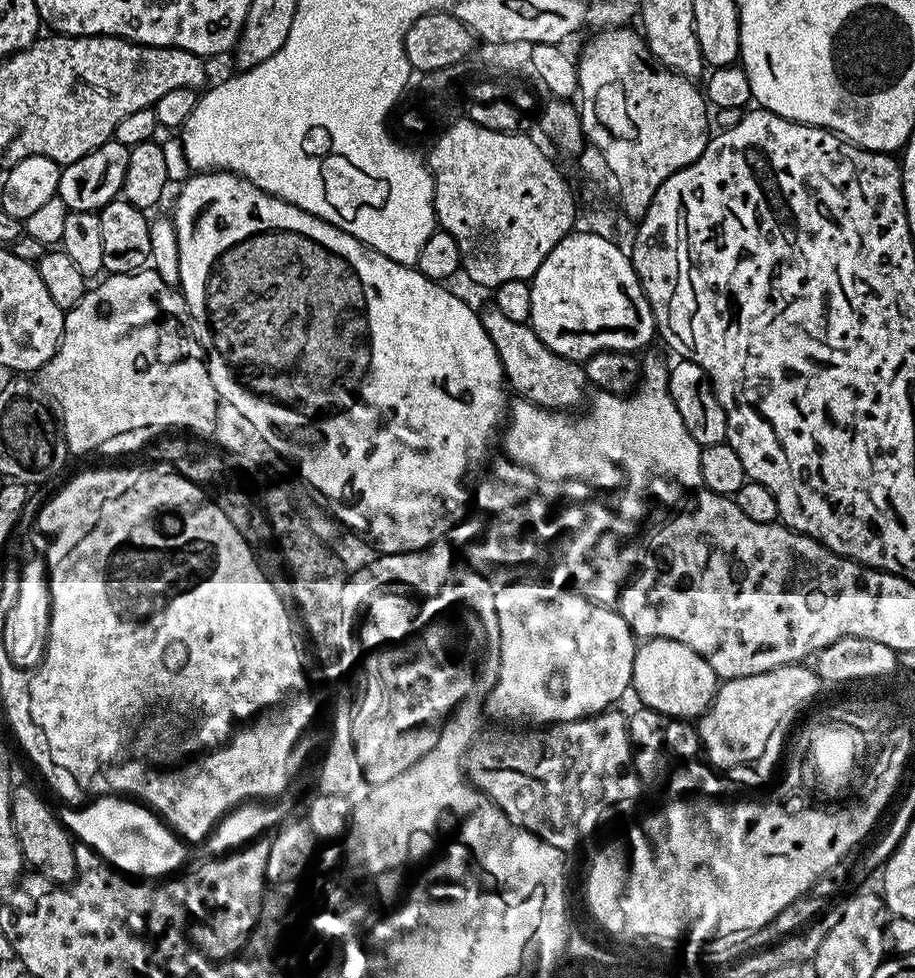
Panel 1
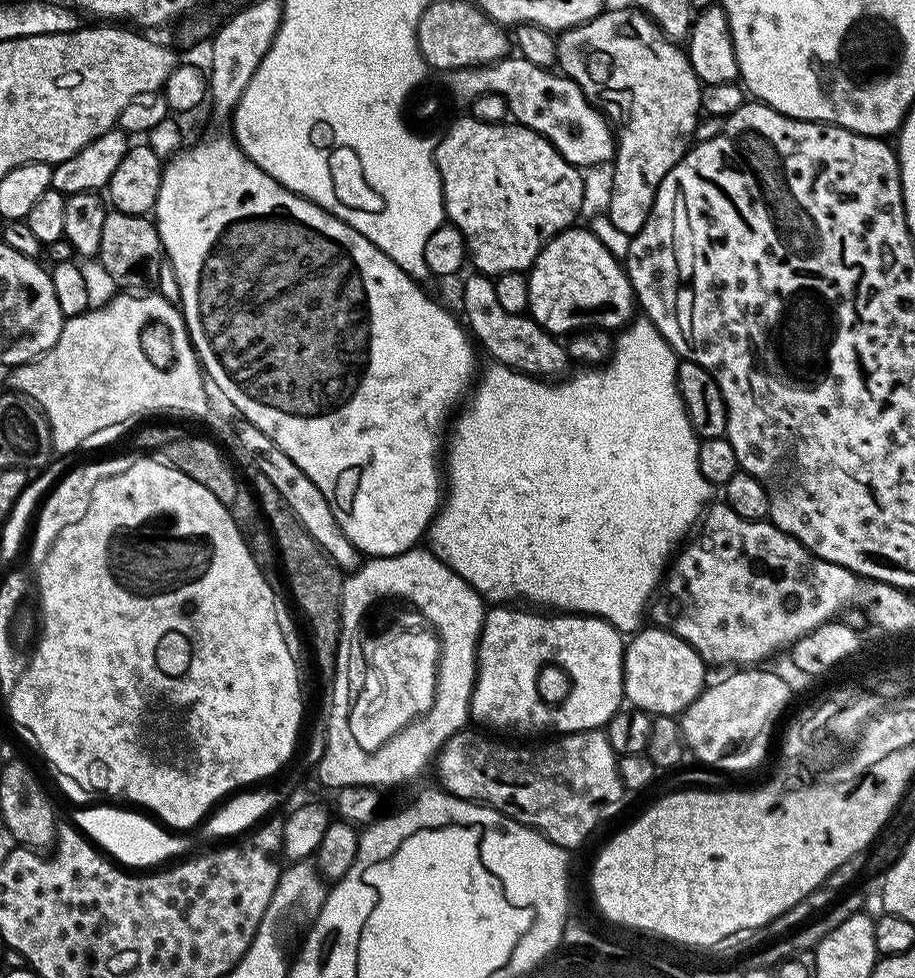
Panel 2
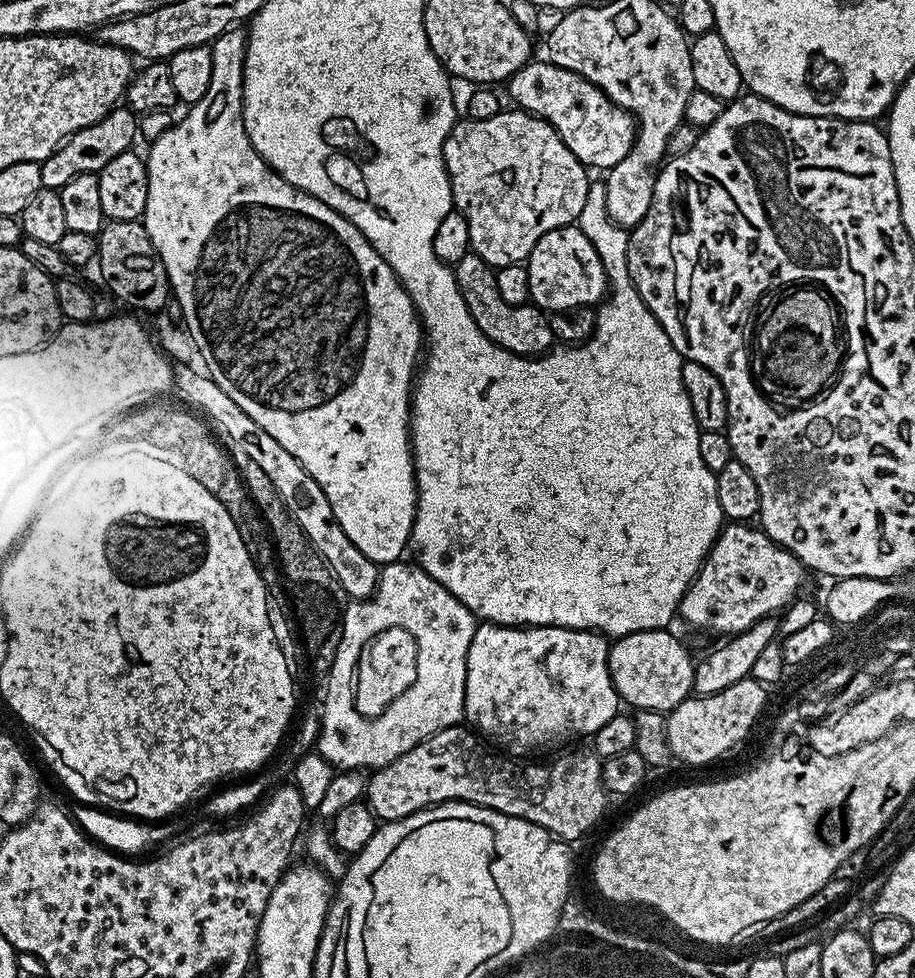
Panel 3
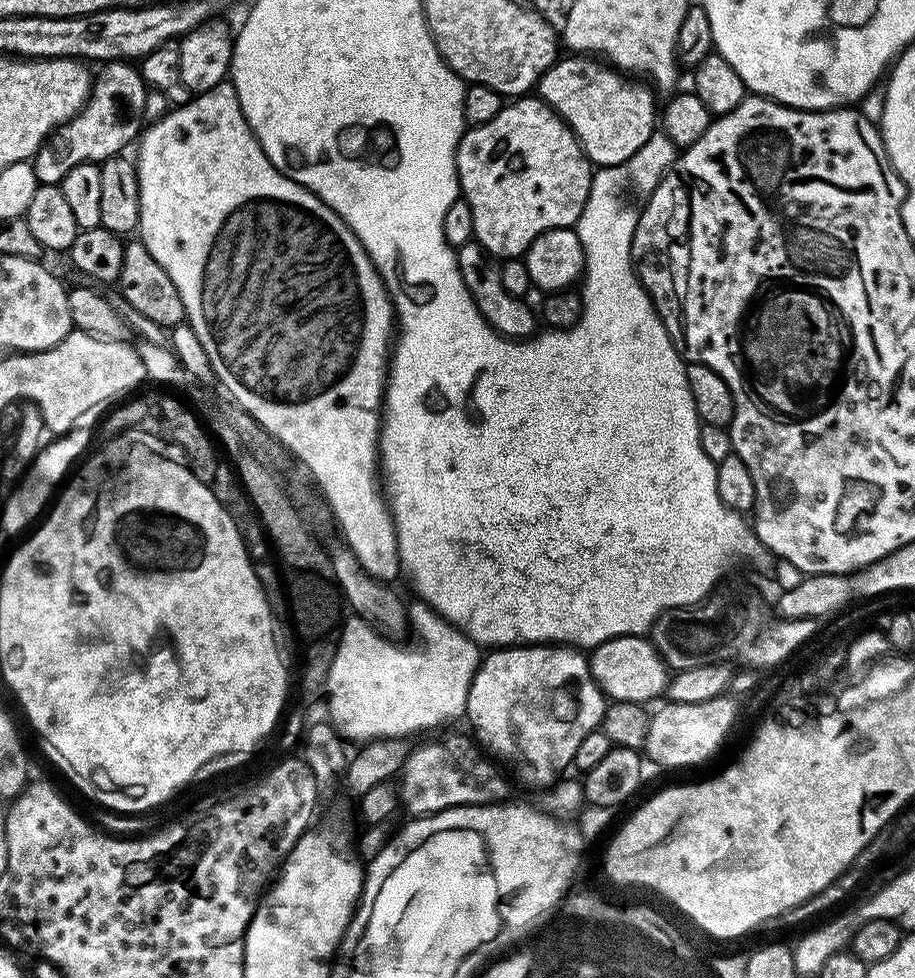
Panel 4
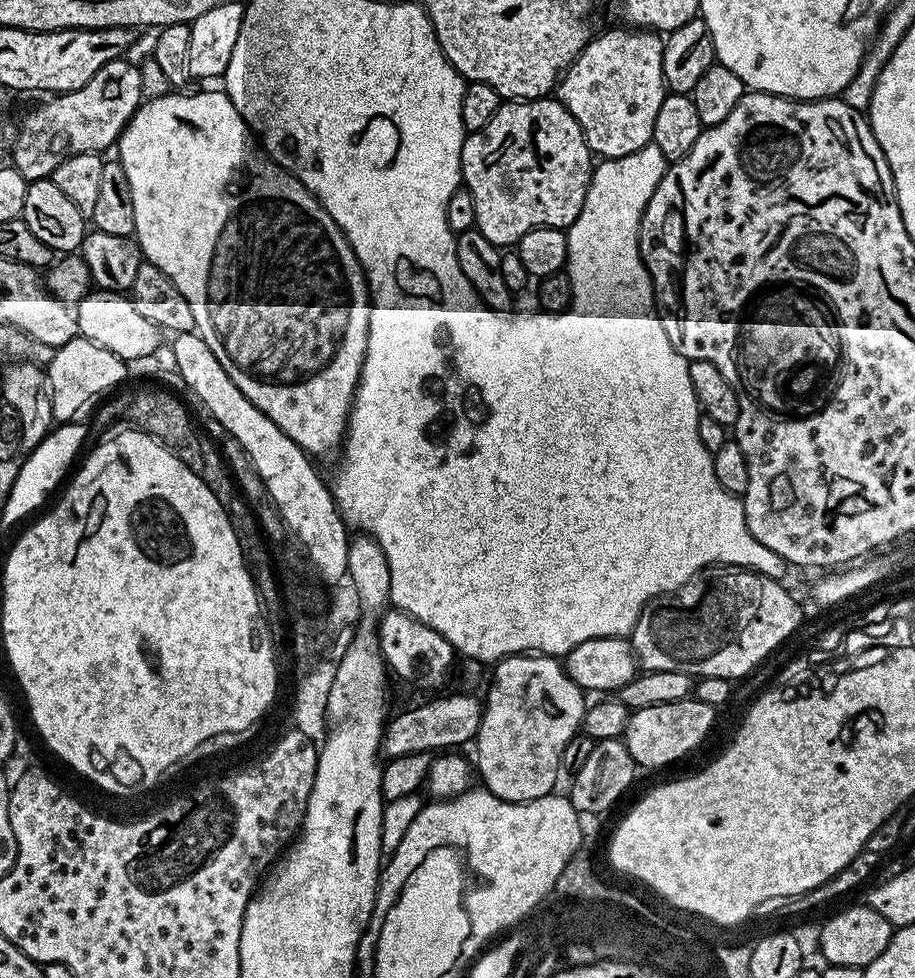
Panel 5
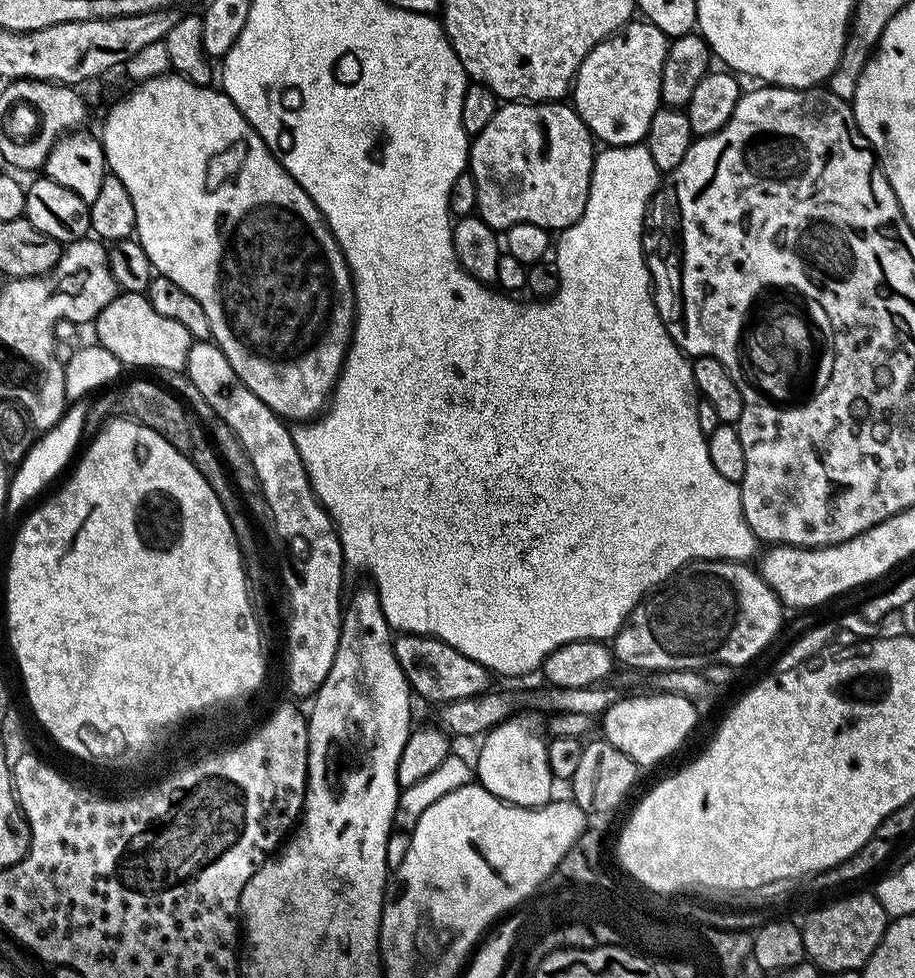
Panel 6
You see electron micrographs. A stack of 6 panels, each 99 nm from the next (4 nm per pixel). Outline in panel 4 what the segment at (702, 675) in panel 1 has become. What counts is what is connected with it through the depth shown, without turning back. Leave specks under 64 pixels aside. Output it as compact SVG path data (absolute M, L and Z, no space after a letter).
M619 636L602 642L597 648L591 649L588 665L596 685L609 701L621 700L647 705L648 700L663 697L668 691L670 669L651 639L644 636Z

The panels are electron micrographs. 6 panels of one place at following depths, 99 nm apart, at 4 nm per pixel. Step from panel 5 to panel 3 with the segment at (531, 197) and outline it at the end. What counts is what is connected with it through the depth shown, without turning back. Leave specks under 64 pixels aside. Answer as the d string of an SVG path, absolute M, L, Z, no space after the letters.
M502 110L498 114L494 114L494 118L461 119L450 130L450 134L444 143L444 165L448 171L448 181L452 187L452 202L455 211L460 212L462 218L466 218L466 226L470 226L471 251L475 252L477 256L481 256L493 270L511 264L524 264L528 255L534 250L538 238L542 238L542 234L550 234L550 230L575 225L582 214L582 206L586 206L586 198L590 187L589 169L585 168L582 162L578 162L578 158L574 158L574 154L570 154L570 146L566 146L566 142L562 142L562 138L556 133L554 126L547 124L541 116L533 116L531 112L511 111Z

